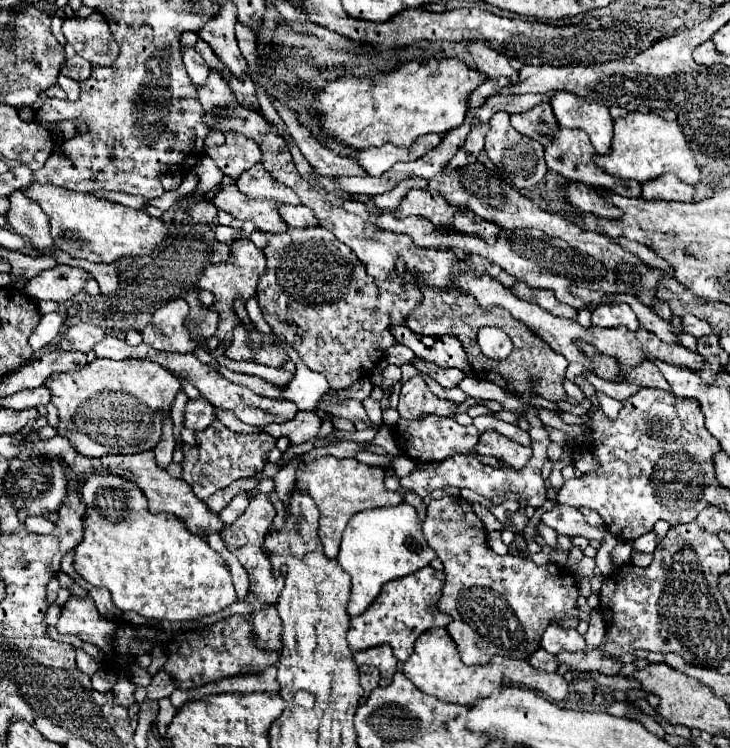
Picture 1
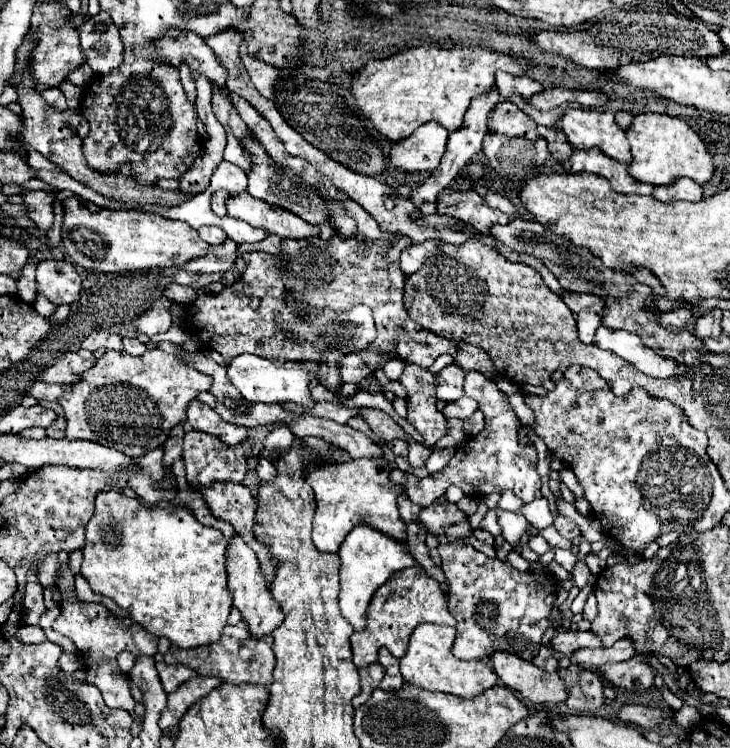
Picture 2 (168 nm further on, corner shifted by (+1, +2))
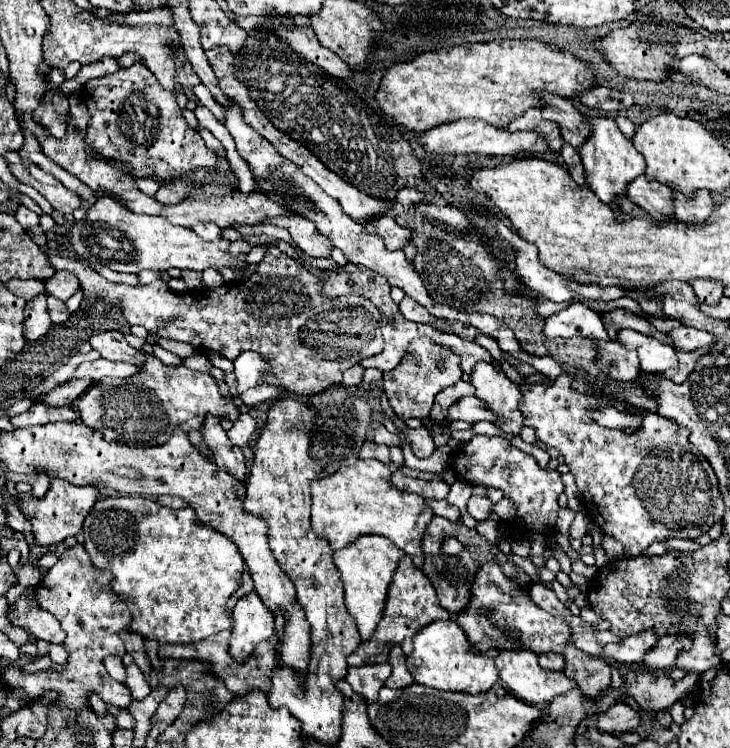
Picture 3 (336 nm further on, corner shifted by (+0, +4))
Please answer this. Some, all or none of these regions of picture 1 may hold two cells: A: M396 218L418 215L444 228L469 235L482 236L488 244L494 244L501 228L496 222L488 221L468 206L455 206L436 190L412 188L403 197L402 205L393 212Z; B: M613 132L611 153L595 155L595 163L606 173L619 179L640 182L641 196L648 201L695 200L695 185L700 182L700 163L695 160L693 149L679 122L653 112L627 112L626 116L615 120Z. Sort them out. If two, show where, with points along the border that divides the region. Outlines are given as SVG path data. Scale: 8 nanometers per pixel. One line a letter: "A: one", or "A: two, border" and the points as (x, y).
A: one
B: two, border (642, 184), (648, 180), (654, 180), (666, 172), (673, 172), (681, 180), (694, 186)

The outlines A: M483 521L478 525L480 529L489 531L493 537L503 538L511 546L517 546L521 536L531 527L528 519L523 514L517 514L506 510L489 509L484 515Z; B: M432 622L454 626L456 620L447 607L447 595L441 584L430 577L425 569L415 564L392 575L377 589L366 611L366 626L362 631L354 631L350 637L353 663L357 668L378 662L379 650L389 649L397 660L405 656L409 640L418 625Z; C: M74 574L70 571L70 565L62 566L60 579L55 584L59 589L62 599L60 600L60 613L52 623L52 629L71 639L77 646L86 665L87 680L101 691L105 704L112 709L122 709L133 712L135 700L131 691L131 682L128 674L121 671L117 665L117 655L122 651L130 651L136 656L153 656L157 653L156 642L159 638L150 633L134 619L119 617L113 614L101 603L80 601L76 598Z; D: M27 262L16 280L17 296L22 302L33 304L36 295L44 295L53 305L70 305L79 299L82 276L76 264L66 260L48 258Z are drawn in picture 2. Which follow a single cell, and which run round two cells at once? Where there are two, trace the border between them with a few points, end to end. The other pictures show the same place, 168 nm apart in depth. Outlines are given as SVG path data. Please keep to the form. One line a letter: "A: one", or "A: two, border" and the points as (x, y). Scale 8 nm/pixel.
A: two, border (497, 510), (497, 521), (500, 526), (499, 536)
B: one
C: one
D: two, border (38, 261), (35, 269), (35, 289), (38, 292)

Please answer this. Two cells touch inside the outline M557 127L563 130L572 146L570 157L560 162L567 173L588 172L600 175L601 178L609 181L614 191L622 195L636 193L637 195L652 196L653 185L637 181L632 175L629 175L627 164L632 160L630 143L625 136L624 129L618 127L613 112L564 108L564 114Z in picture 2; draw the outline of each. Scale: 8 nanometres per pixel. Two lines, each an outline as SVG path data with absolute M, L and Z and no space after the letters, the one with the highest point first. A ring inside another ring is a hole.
M564 108L557 127L563 130L571 146L598 147L621 164L627 165L632 160L630 143L624 129L618 127L613 112Z
M572 146L570 157L561 160L560 164L569 174L588 172L600 175L601 178L609 181L614 191L622 195L636 193L652 196L654 191L653 185L637 181L632 175L629 175L626 164L621 164L616 159L605 155L598 147L577 148Z

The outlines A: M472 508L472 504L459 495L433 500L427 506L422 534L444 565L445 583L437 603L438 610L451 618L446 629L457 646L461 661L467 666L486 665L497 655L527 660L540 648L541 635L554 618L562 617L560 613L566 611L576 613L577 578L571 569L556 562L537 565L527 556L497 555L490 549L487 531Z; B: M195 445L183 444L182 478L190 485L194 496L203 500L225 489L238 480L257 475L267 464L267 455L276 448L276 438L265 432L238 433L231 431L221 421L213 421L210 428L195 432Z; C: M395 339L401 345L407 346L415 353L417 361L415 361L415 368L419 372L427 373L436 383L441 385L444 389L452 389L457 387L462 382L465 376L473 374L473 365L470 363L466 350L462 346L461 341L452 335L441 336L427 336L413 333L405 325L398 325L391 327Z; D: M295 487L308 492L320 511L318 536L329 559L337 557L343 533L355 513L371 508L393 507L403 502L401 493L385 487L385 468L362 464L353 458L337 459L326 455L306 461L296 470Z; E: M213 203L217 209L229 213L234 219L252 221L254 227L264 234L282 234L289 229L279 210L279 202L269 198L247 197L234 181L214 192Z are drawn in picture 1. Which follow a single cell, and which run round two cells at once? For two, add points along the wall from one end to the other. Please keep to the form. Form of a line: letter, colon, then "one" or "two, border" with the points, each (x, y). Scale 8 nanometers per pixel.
A: one
B: one
C: two, border (417, 359), (435, 363), (442, 368), (457, 367), (465, 375)
D: one
E: one

